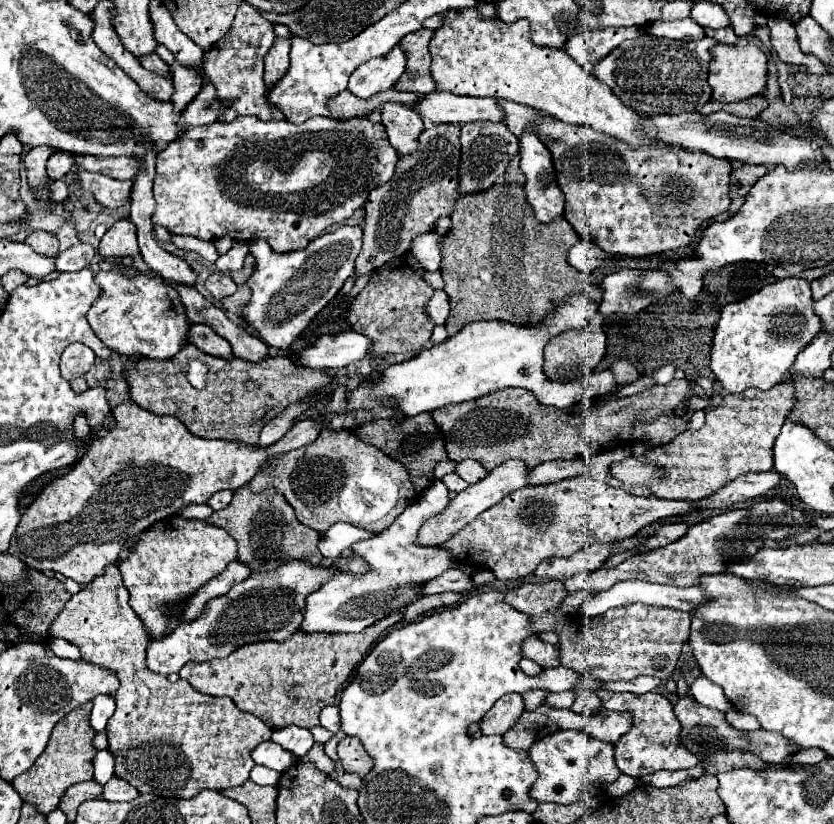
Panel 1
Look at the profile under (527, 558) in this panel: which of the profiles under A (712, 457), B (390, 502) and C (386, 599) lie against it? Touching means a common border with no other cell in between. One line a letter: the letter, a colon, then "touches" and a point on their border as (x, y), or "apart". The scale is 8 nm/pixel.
A: touches (670, 499)
B: apart
C: touches (451, 552)

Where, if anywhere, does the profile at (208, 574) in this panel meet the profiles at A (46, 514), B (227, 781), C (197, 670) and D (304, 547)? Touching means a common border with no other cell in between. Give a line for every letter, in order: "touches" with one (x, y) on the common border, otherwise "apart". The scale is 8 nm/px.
A: touches (156, 521)
B: touches (129, 603)
C: apart
D: touches (228, 533)

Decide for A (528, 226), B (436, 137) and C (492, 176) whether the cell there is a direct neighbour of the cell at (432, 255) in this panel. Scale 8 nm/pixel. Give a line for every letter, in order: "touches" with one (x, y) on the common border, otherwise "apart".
A: touches (440, 253)
B: touches (414, 238)
C: apart

